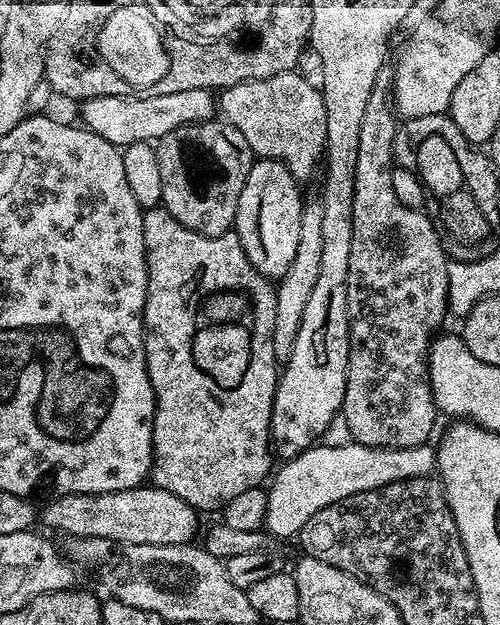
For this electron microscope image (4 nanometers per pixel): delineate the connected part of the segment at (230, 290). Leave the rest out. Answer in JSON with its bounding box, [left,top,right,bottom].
[143,206,279,513]

